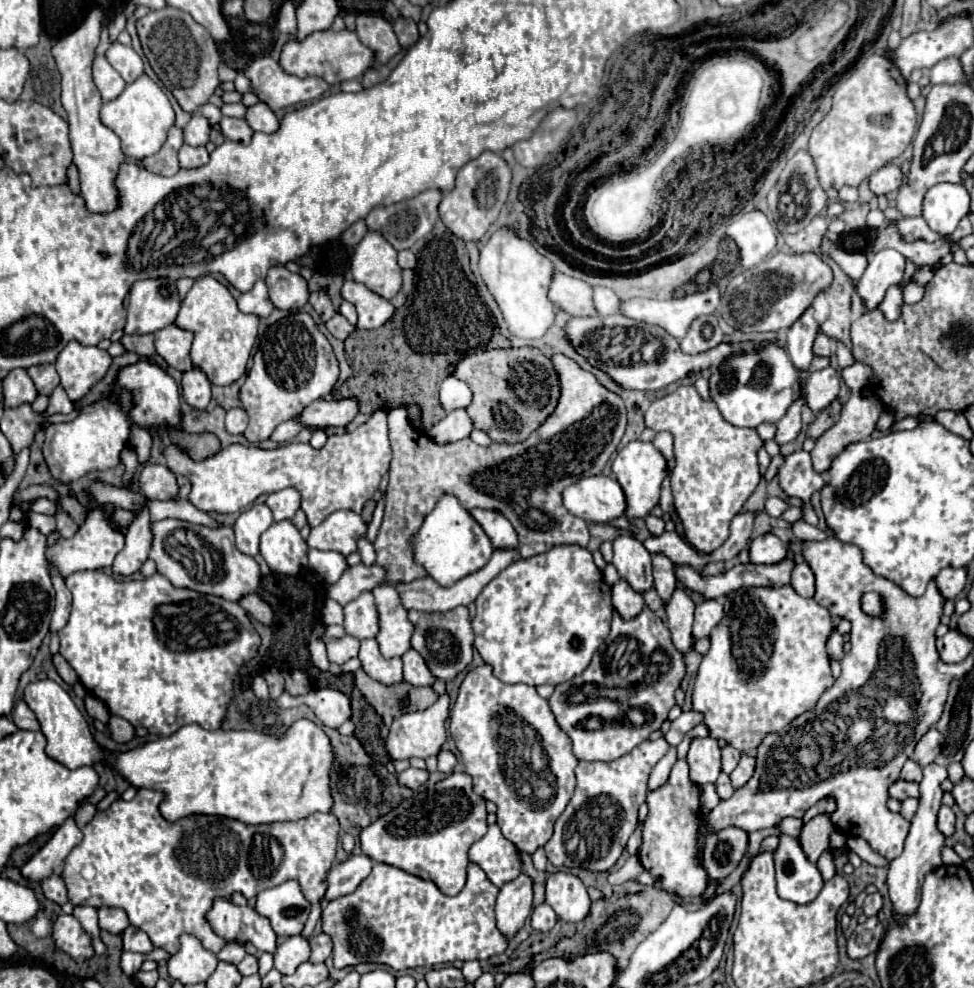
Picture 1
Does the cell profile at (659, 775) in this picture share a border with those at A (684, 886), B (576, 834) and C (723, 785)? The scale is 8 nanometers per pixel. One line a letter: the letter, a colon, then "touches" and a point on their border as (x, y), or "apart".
A: touches (666, 781)
B: touches (652, 768)
C: apart

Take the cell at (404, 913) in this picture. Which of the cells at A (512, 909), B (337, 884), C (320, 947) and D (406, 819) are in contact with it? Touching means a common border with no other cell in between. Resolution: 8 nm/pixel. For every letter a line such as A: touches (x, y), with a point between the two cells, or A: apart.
A: touches (495, 918)
B: touches (357, 886)
C: touches (330, 940)
D: touches (427, 880)

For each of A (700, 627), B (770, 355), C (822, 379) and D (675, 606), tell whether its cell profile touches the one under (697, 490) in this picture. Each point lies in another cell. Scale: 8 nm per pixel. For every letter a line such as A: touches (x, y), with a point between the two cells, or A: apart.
A: apart
B: touches (726, 420)
C: apart
D: apart

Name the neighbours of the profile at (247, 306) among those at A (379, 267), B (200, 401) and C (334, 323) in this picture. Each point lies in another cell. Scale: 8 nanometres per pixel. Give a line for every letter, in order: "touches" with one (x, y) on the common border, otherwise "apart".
A: apart
B: apart
C: apart

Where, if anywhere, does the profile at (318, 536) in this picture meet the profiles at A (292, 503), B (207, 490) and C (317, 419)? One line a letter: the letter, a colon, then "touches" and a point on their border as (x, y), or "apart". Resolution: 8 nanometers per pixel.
A: apart
B: touches (333, 512)
C: apart

